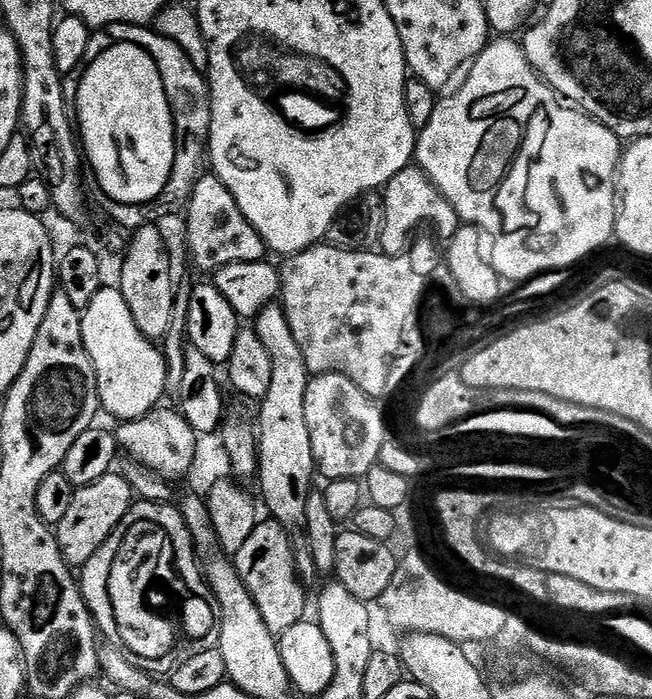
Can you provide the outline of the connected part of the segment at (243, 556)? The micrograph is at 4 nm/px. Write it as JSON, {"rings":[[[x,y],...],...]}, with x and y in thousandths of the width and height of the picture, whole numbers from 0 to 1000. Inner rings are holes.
{"rings":[[[400,742],[359,795],[359,805],[377,844],[383,844],[383,856],[390,856],[390,867],[396,867],[396,878],[402,878],[402,890],[420,907],[445,901],[445,896],[468,886],[466,868],[471,864],[474,868],[475,858],[466,854],[466,841],[460,837],[463,825],[454,815],[448,768],[426,745]]]}

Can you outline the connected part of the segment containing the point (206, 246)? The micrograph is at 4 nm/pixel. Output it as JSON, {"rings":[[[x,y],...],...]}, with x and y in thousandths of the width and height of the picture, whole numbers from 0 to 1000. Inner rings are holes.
{"rings":[[[308,249],[301,256],[294,280],[288,286],[287,309],[288,361],[310,388],[330,392],[340,381],[353,381],[359,375],[396,375],[406,371],[408,356],[402,340],[390,323],[377,318],[377,306],[365,300],[359,278],[353,278],[353,272],[347,272],[344,262],[328,249]]]}

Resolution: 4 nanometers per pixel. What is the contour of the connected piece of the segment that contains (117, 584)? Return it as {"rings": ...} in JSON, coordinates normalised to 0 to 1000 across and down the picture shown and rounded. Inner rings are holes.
{"rings":[[[227,715],[204,720],[202,728],[190,737],[187,747],[181,747],[181,753],[172,760],[169,770],[163,770],[163,775],[150,787],[150,793],[144,793],[144,798],[138,798],[138,804],[127,807],[120,818],[123,848],[129,851],[129,864],[141,876],[152,908],[167,923],[172,923],[178,916],[175,887],[187,887],[190,881],[199,881],[199,864],[212,853],[218,873],[227,870],[224,876],[230,881],[242,884],[236,878],[236,873],[242,873],[252,881],[276,884],[279,947],[282,947],[282,924],[304,918],[316,901],[328,901],[328,898],[322,898],[322,893],[328,887],[337,887],[334,856],[321,841],[308,808],[307,813],[301,808],[301,794],[304,794],[304,785],[294,777],[294,765],[275,725],[265,724],[262,720],[239,720]]]}

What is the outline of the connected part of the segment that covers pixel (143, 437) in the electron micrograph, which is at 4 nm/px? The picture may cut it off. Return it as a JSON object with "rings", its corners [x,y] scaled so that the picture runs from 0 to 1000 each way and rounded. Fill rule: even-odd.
{"rings":[[[252,582],[235,585],[218,599],[189,602],[181,609],[184,612],[176,614],[175,622],[179,637],[189,645],[192,642],[204,660],[212,660],[242,680],[268,687],[273,681],[284,682],[293,674],[301,618],[271,585]]]}

